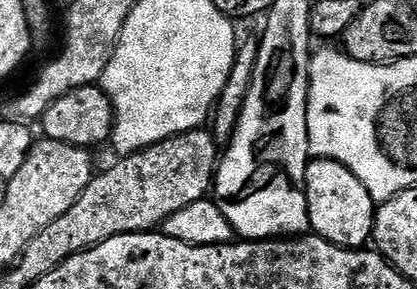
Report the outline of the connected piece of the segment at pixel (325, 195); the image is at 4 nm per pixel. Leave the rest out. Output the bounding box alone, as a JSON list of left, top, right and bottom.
[303,157,377,248]

